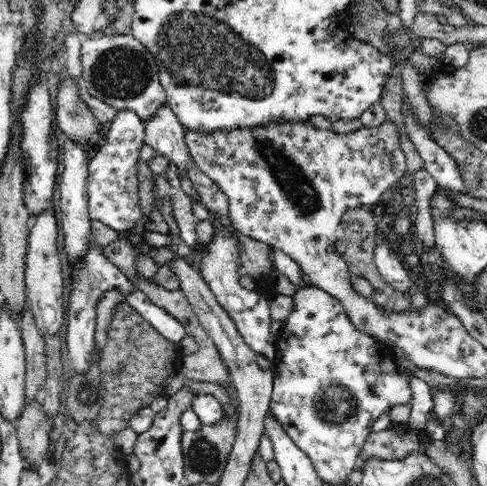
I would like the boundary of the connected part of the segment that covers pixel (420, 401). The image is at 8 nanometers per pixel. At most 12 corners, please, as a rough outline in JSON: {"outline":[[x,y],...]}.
{"outline":[[404,372],[412,391],[407,426],[425,431],[433,410],[430,386]]}

